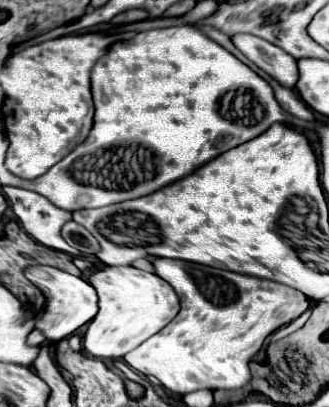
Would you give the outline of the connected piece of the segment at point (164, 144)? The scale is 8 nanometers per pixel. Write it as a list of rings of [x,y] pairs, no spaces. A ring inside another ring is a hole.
[[[192,26],[154,28],[138,32],[128,42],[112,44],[92,70],[92,94],[96,112],[88,138],[44,176],[22,184],[22,188],[46,196],[54,206],[68,212],[100,208],[156,192],[222,152],[260,136],[272,124],[286,122],[290,116],[284,116],[264,78]]]

